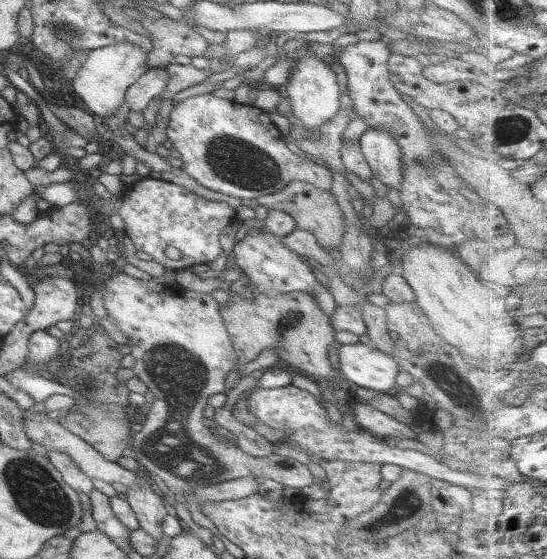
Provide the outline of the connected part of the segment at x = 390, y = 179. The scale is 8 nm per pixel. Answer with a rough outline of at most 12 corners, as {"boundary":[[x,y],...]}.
{"boundary":[[389,130],[360,135],[371,175],[390,189],[401,182],[400,148]]}

